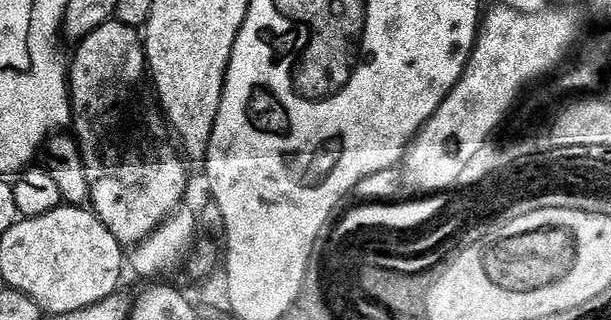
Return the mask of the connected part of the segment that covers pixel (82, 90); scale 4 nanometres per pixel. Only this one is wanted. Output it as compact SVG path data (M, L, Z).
M113 19L111 21L106 22L106 24L104 24L102 27L98 27L96 30L94 30L94 32L92 32L89 35L89 37L85 37L83 41L79 42L79 44L75 46L75 49L76 49L76 54L73 55L72 61L70 57L70 68L68 69L68 88L70 90L70 96L72 99L72 125L74 126L74 136L80 146L80 154L82 155L82 159L84 160L84 166L86 167L86 179L88 180L88 195L90 198L90 208L92 212L95 213L96 216L100 218L100 222L102 222L104 226L108 228L108 230L110 231L110 235L114 235L114 239L118 239L121 245L125 247L135 247L139 245L140 242L147 240L147 238L151 236L151 234L154 232L154 230L157 229L159 225L164 224L164 222L167 221L168 218L171 217L173 213L177 212L177 210L181 208L182 202L180 202L180 200L183 199L184 192L186 192L188 189L188 165L186 162L183 161L183 159L185 160L185 158L182 156L181 150L177 148L177 146L174 144L173 138L170 136L170 126L163 112L161 112L161 110L157 108L157 106L153 104L153 102L152 102L152 105L153 105L152 106L151 103L148 101L136 101L139 99L140 96L143 95L144 81L146 85L146 78L149 76L148 54L145 53L144 51L144 42L142 40L141 30L132 29L130 28L129 25L124 25L123 23L121 23L121 21Z

